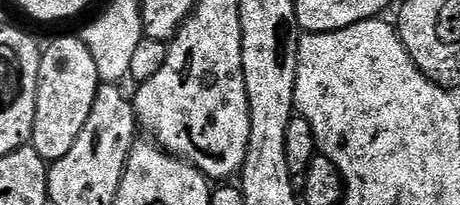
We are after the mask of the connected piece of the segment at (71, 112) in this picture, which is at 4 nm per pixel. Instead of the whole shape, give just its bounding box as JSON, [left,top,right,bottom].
[30,35,100,163]

